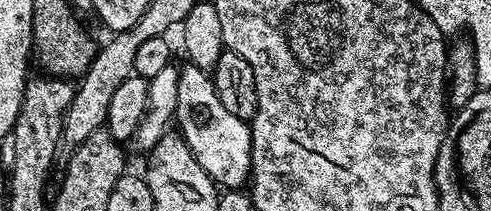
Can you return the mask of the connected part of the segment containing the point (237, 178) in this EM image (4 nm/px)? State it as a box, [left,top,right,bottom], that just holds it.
[176,65,251,189]

